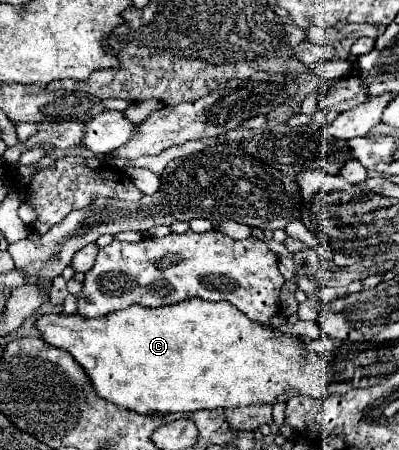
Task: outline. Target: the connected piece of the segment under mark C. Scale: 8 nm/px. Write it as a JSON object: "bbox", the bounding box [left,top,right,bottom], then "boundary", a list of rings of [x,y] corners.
{"bbox":[37,298,327,414],"boundary":[[[187,298],[173,306],[159,308],[129,306],[91,320],[83,320],[79,314],[47,314],[37,320],[37,328],[43,340],[67,350],[83,366],[99,396],[139,414],[241,408],[253,404],[273,406],[275,402],[287,402],[299,394],[317,394],[317,398],[327,394],[327,384],[321,376],[323,358],[315,352],[307,352],[301,336],[283,334],[271,326],[257,324],[227,302]]]}

